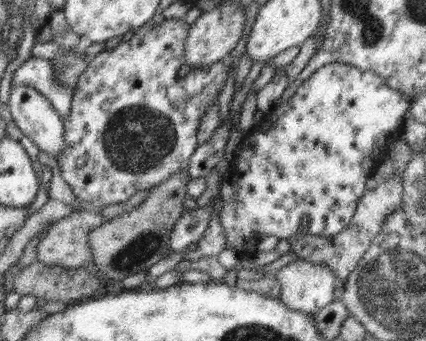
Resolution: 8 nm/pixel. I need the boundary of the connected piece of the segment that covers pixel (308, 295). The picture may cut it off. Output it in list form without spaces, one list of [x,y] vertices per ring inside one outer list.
[[[280,268],[276,281],[280,287],[279,299],[294,311],[315,314],[326,305],[341,299],[344,282],[332,270],[328,275],[302,275],[302,269]]]

